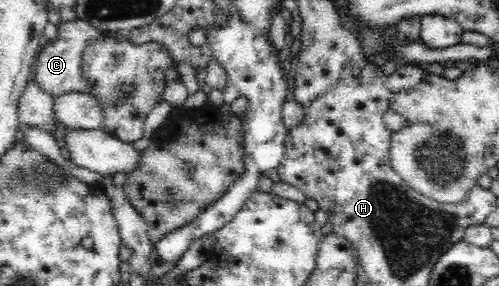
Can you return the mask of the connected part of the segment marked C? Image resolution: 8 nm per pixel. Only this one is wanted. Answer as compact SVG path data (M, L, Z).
M77 18L72 19L72 21L60 21L55 26L57 27L56 35L51 40L43 41L35 56L35 69L32 81L54 98L62 93L88 94L90 83L82 78L81 51L90 40L96 36L104 35L104 32Z

